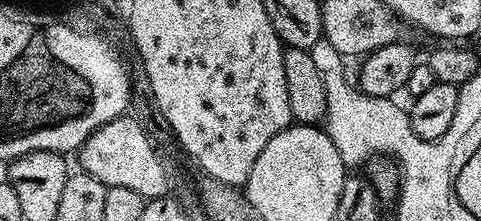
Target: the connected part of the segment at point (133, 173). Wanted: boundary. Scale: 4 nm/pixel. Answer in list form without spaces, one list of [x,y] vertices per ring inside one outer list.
[[[122,116],[101,126],[76,151],[75,158],[81,161],[80,169],[95,176],[105,187],[132,188],[145,199],[163,198],[170,193],[171,176],[161,159],[159,151],[153,147],[149,134],[130,116]]]

